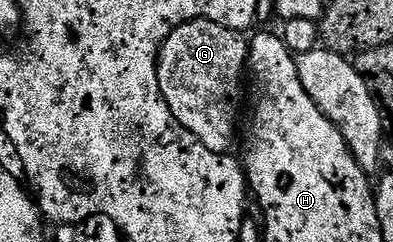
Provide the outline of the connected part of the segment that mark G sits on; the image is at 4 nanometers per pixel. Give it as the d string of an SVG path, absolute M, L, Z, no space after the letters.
M207 18L181 24L165 40L159 53L157 76L169 112L209 152L226 154L235 142L239 105L243 102L243 78L245 82L249 70L248 53L248 39L240 31L213 24Z

